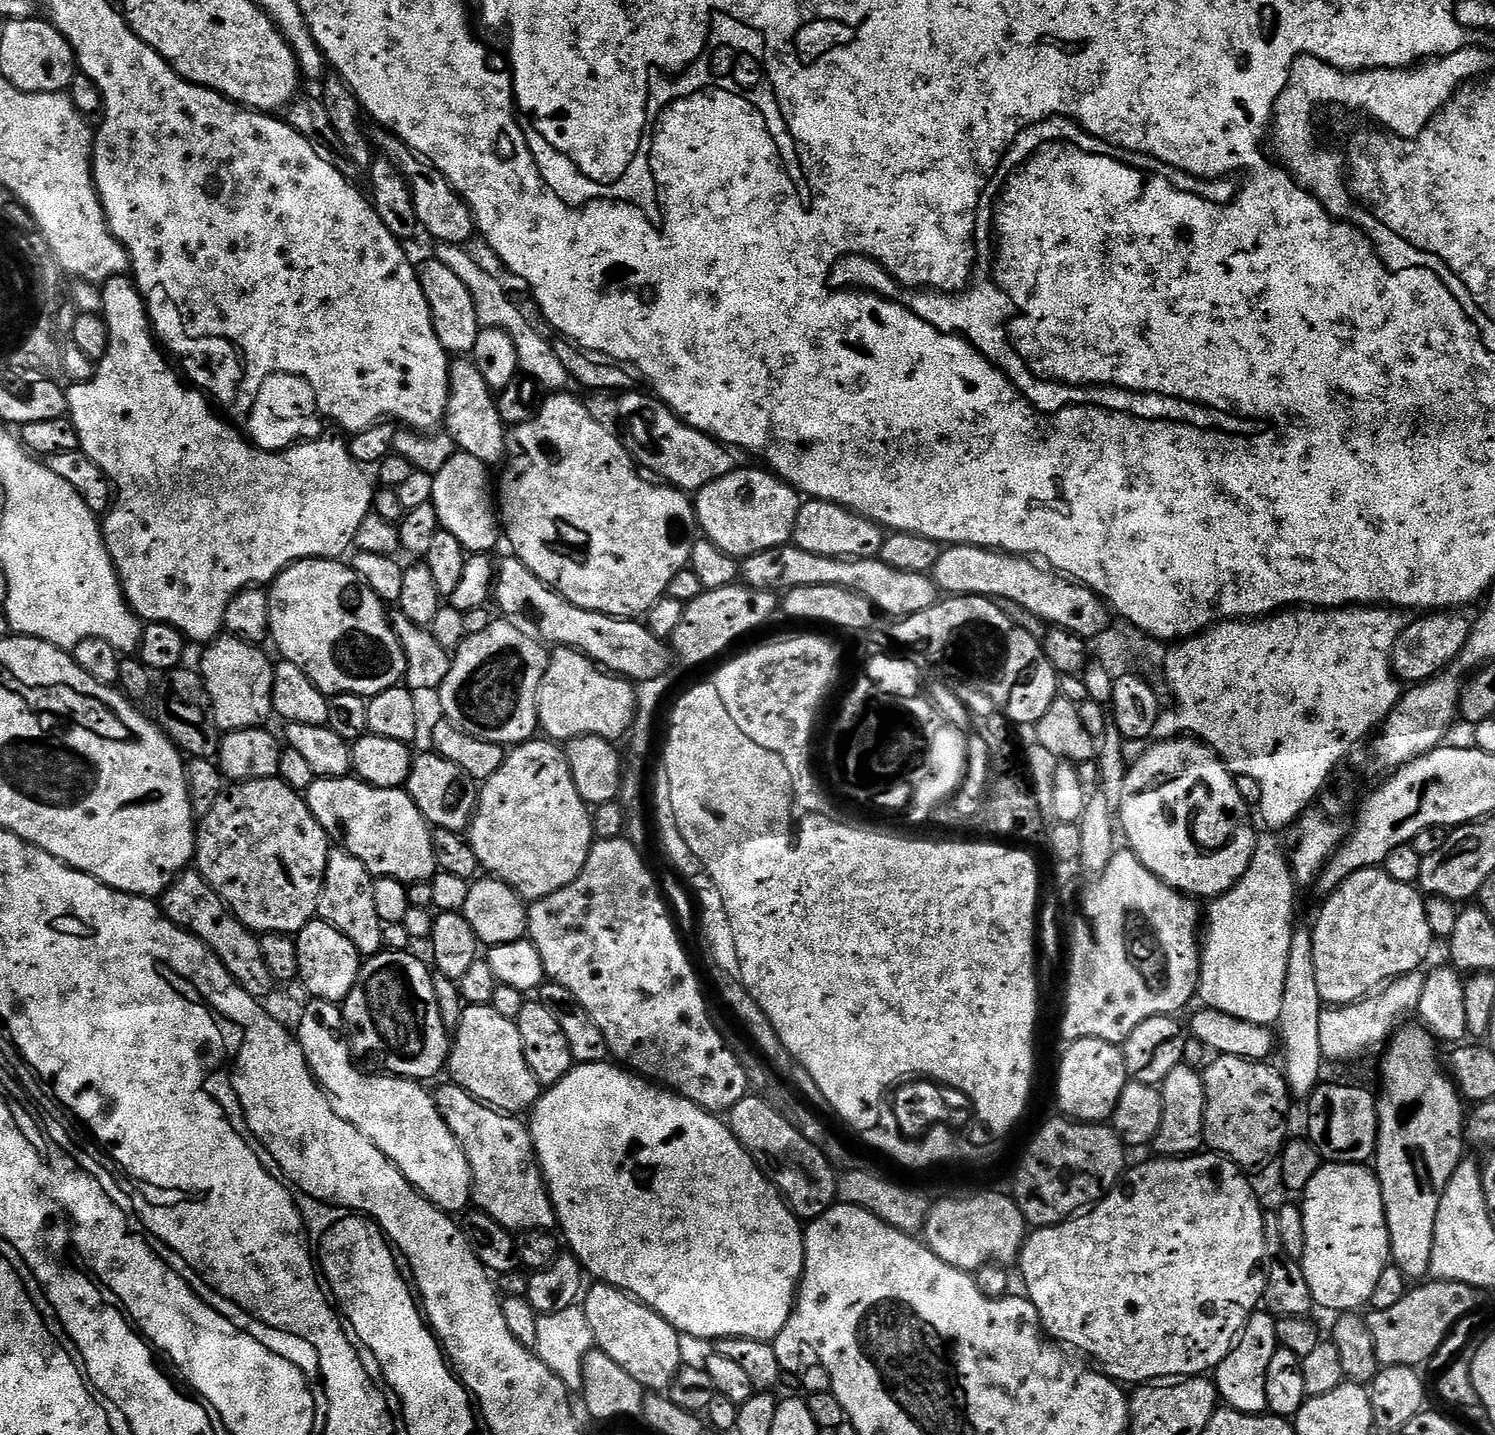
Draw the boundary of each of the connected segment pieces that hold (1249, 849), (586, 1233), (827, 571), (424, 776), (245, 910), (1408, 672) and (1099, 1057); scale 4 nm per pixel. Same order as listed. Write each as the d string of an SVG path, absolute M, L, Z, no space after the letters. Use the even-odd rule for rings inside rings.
M1177 738L1174 740L1162 740L1153 743L1151 746L1145 747L1144 752L1138 759L1131 761L1128 773L1124 775L1124 783L1120 785L1120 794L1118 797L1118 824L1122 829L1122 836L1128 839L1127 847L1142 862L1142 866L1146 866L1146 870L1150 870L1162 882L1166 882L1171 888L1177 888L1186 896L1193 898L1201 898L1200 896L1208 896L1207 898L1215 898L1226 894L1236 881L1242 878L1242 874L1246 874L1246 870L1250 866L1250 858L1256 849L1258 832L1252 829L1252 816L1250 806L1242 798L1242 794L1238 794L1238 786L1236 785L1236 777L1225 764L1222 763L1219 756L1208 747L1207 744L1195 739Z
M605 1062L573 1066L566 1078L551 1085L541 1095L531 1109L531 1116L530 1131L536 1161L540 1164L544 1185L548 1187L552 1208L556 1211L559 1231L564 1231L563 1243L593 1281L630 1293L646 1307L666 1318L666 1322L670 1322L670 1326L674 1326L685 1337L693 1336L696 1340L709 1342L726 1338L750 1338L769 1342L775 1340L782 1326L786 1326L792 1316L800 1278L804 1274L804 1228L784 1197L752 1160L752 1155L740 1145L731 1127L725 1121L724 1124L720 1121L723 1119L719 1115L700 1108L684 1096L639 1074L633 1074L615 1063Z
M781 546L762 550L753 556L743 557L738 564L738 576L747 587L759 592L779 593L781 590L790 588L801 588L802 586L838 586L850 592L856 592L872 604L877 613L885 612L891 618L903 618L913 616L930 605L937 603L938 590L931 579L925 574L914 574L913 572L902 572L886 566L879 558L870 560L831 560L818 554L806 554L801 548L795 546Z
M434 751L413 755L406 791L414 806L422 810L422 814L433 829L467 833L472 816L476 813L478 788L460 766L446 762L446 758L442 758Z
M279 778L271 780L241 780L225 787L223 794L210 806L210 810L199 821L198 831L196 833L196 854L194 857L195 871L204 877L206 883L224 899L224 904L234 915L244 923L247 928L251 928L257 934L265 932L286 932L295 934L301 932L306 925L316 916L316 900L320 897L320 891L324 885L324 875L326 874L326 862L330 851L330 841L326 830L314 818L310 810L307 799L301 793L296 792L286 782Z
M1436 610L1424 614L1421 620L1405 623L1400 637L1392 647L1392 671L1396 679L1415 686L1429 679L1430 674L1440 674L1455 660L1457 653L1468 640L1469 617L1460 616L1456 610Z
M1094 1038L1074 1040L1067 1045L1056 1076L1056 1100L1065 1117L1077 1122L1104 1122L1111 1117L1118 1098L1128 1083L1128 1071L1121 1045Z

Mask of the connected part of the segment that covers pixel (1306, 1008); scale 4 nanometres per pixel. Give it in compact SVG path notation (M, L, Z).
M1297 927L1292 933L1290 958L1286 962L1286 986L1282 990L1282 1010L1275 1027L1278 1040L1284 1043L1284 1068L1282 1075L1288 1081L1288 1090L1300 1102L1307 1101L1317 1084L1321 1083L1320 1067L1326 1064L1320 1044L1320 1020L1326 1007L1318 994L1318 977L1314 975L1314 942L1311 927Z

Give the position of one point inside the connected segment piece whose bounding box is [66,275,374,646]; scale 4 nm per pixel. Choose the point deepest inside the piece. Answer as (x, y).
(199, 514)

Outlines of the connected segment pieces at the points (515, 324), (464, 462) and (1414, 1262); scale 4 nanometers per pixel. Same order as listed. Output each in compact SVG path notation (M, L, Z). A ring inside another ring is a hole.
M437 243L435 247L435 259L440 260L442 266L446 266L446 270L454 270L454 274L458 274L458 278L462 278L462 283L466 285L466 290L470 290L470 298L474 298L474 310L478 310L478 318L480 319L481 325L485 328L497 328L506 334L510 334L510 338L514 342L514 350L518 350L520 372L523 373L523 375L528 375L532 380L537 380L537 382L545 388L545 393L555 394L565 391L565 389L569 387L567 384L570 384L570 377L566 366L562 366L562 358L558 358L555 347L553 347L551 343L548 345L547 338L524 317L523 310L508 297L508 292L500 285L499 278L491 276L491 274L467 252L469 250L467 247L458 244L442 243Z
M457 451L440 468L432 479L432 499L437 525L456 540L463 549L473 555L491 553L491 549L502 538L502 528L496 511L495 501L490 498L487 465L473 455Z
M1408 1022L1393 1032L1386 1044L1388 1053L1380 1064L1380 1092L1376 1106L1380 1129L1376 1139L1374 1171L1384 1199L1391 1263L1412 1282L1423 1281L1428 1276L1430 1254L1434 1251L1434 1221L1438 1219L1438 1202L1442 1202L1450 1174L1454 1174L1466 1156L1466 1104L1441 1057L1440 1060L1436 1057L1436 1047L1438 1041L1427 1028Z

